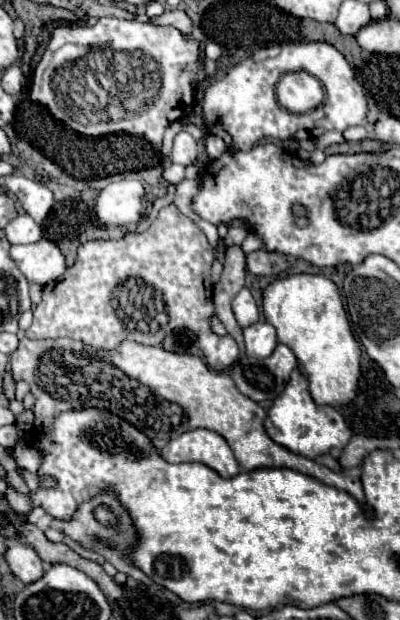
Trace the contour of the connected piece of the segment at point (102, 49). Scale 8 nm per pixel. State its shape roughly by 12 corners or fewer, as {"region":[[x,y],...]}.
{"region":[[59,25],[29,99],[157,147],[193,105],[175,27]]}

